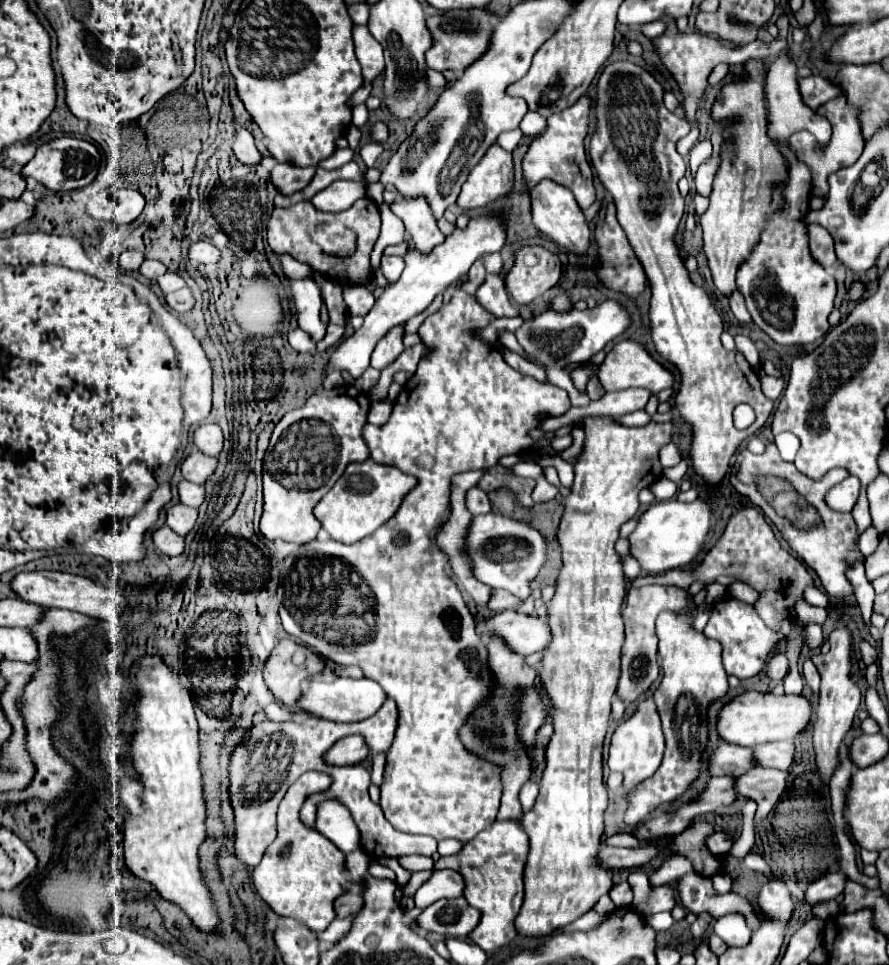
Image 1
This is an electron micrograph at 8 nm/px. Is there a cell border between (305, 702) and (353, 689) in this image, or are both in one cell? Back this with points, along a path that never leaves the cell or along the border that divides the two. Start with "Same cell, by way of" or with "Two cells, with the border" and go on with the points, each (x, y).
Same cell, by way of (329, 690)

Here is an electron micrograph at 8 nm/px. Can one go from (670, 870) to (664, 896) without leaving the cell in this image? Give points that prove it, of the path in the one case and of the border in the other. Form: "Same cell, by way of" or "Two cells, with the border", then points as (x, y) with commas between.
Two cells, with the border (648, 877), (649, 884), (651, 884), (653, 888), (658, 888), (659, 886), (664, 885), (675, 886)

